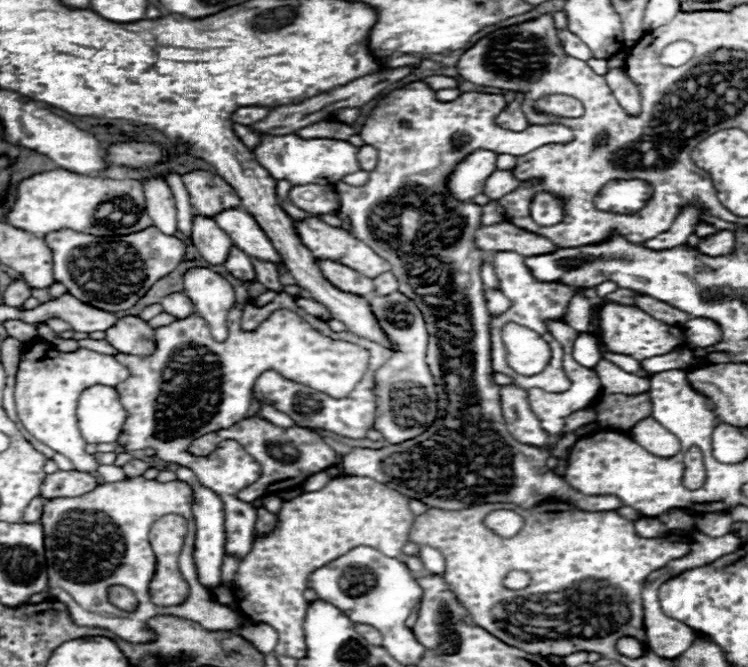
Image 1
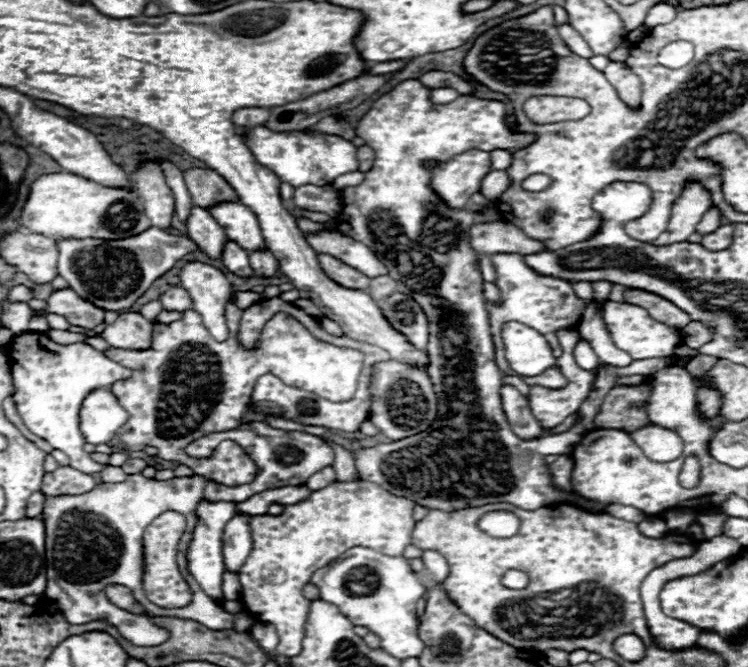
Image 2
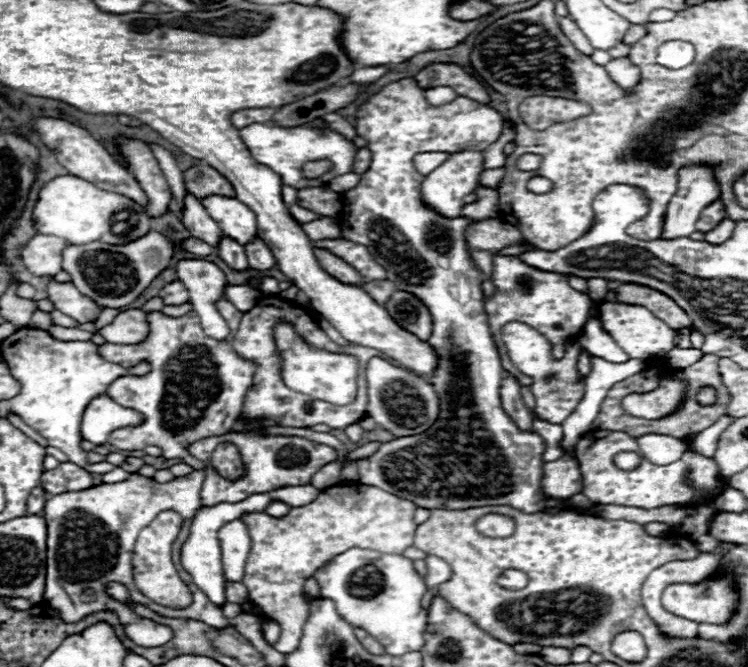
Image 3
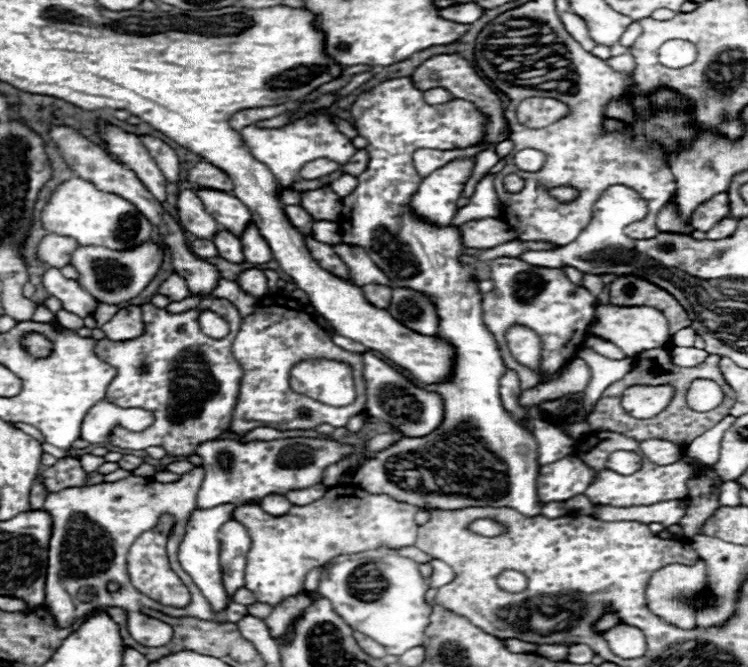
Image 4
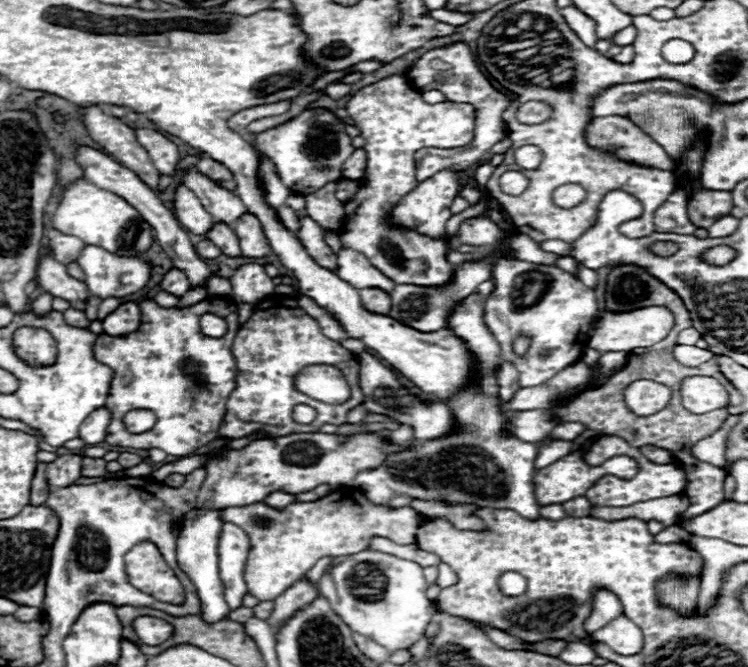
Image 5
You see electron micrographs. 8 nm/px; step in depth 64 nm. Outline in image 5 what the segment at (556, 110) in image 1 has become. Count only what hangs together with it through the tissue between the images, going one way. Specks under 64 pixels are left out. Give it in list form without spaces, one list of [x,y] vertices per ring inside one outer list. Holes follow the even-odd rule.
[[[532,100],[532,102],[524,102],[518,108],[516,116],[518,116],[518,122],[524,122],[524,124],[542,124],[542,122],[550,120],[552,108],[546,102]]]

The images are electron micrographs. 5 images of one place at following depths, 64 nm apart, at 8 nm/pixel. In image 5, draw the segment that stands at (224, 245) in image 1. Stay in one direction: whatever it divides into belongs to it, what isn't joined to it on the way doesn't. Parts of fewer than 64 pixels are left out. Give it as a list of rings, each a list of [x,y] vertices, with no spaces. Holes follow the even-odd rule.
[[[186,186],[176,188],[174,212],[176,212],[176,218],[182,224],[182,228],[192,234],[198,234],[198,236],[206,236],[212,230],[212,226],[216,224],[216,220],[204,210],[204,206],[196,198],[196,194]]]

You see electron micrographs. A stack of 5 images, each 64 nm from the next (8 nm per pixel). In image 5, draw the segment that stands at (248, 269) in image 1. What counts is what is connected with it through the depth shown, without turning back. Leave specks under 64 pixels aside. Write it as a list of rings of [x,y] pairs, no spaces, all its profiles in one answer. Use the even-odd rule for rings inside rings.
[[[216,224],[216,228],[212,228],[212,232],[208,232],[206,238],[212,240],[222,250],[222,254],[226,254],[226,256],[230,256],[230,258],[242,256],[240,244],[238,244],[238,236],[226,224]]]

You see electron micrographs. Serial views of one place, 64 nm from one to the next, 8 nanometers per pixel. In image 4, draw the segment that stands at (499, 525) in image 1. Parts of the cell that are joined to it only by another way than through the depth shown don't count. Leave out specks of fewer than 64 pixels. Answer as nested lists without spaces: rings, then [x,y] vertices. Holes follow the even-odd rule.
[[[480,518],[470,524],[470,530],[474,530],[476,534],[482,534],[482,536],[498,536],[502,532],[502,526],[490,518]]]

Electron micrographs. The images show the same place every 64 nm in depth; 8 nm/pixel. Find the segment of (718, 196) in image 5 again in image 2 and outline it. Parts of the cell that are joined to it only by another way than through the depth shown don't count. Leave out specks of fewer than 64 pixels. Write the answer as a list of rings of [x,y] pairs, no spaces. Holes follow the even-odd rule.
[[[710,208],[710,210],[702,216],[700,224],[696,226],[696,232],[698,232],[698,234],[710,234],[710,232],[714,232],[720,224],[722,224],[720,212],[716,212],[716,208]]]

